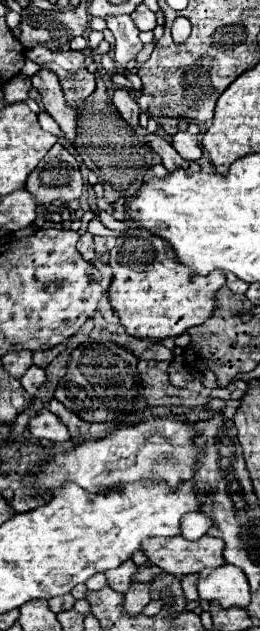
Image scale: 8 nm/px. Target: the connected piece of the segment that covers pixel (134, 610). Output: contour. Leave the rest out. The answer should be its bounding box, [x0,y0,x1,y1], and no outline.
[125,582,151,614]

